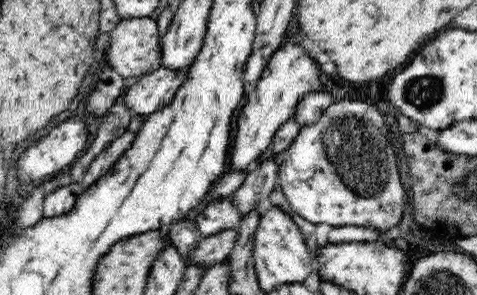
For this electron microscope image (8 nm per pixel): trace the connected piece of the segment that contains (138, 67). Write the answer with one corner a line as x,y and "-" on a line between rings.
151,16
120,20
110,31
109,39
110,45
107,48
106,61
122,78
132,81
162,66
158,51
160,33
157,20
152,19

